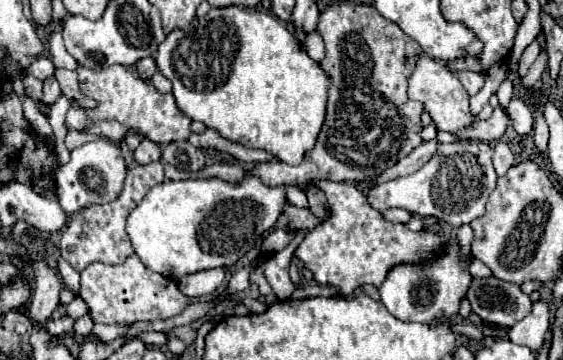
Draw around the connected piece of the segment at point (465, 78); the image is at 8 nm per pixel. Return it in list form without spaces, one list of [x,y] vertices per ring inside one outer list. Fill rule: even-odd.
[[[457,73],[457,79],[463,83],[463,87],[469,95],[479,93],[483,87],[483,75],[481,73]]]

